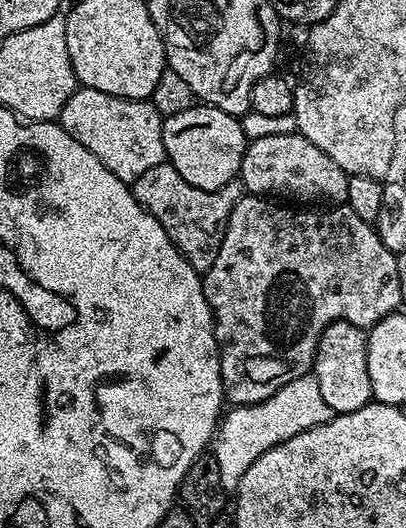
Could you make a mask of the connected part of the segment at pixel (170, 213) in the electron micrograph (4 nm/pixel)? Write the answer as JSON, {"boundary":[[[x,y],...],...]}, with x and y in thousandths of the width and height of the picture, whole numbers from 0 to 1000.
{"boundary":[[[409,305],[347,328],[347,335],[337,335],[330,347],[320,348],[318,360],[342,383],[342,390],[362,398],[362,405],[387,411],[397,434],[416,441],[416,456],[426,456],[456,494],[466,494],[466,502],[475,502],[475,509],[493,517],[525,509],[525,494],[534,494],[534,479],[544,479],[544,456],[554,449],[564,403],[574,388],[584,388],[584,381],[603,367],[596,347],[586,343],[559,347],[532,362],[485,358],[485,350],[466,350],[466,343],[456,343],[456,335],[446,335],[446,328],[436,328],[436,320],[426,320],[426,313]]]}

